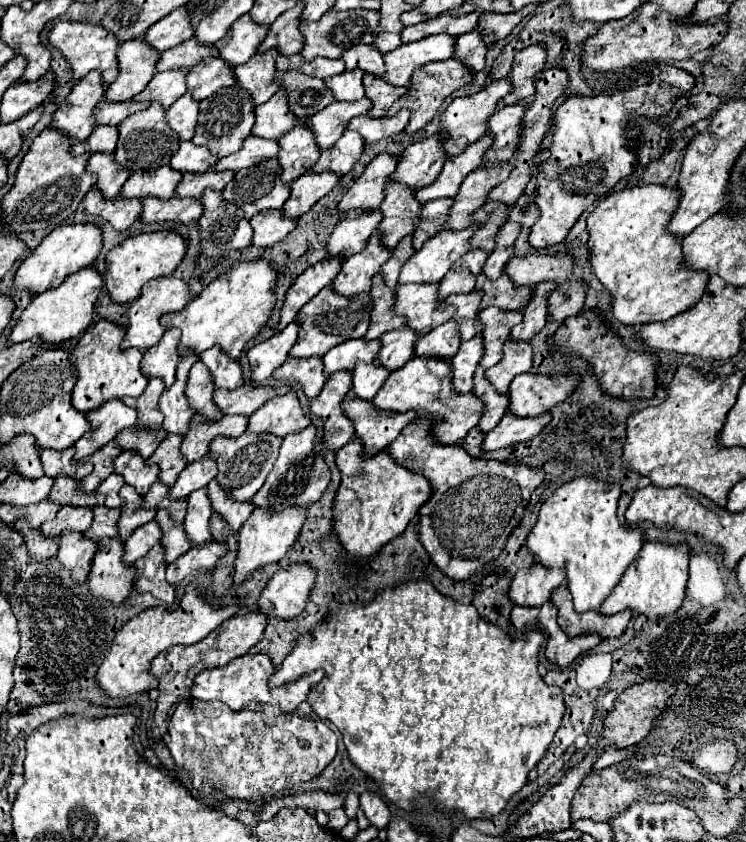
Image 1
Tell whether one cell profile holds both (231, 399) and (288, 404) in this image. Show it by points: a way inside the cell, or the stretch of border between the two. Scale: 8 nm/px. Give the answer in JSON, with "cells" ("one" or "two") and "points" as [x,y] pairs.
{"cells":"two","points":[[249,417],[258,408],[264,407],[264,404],[267,404],[269,399],[285,394],[291,389]]}

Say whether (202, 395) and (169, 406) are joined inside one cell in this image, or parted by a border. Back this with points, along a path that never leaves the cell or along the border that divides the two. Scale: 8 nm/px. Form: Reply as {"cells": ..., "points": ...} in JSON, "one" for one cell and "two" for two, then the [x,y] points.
{"cells":"two","points":[[195,414],[195,410],[192,408],[191,403],[189,403],[185,391],[192,366],[198,360],[201,360]]}

